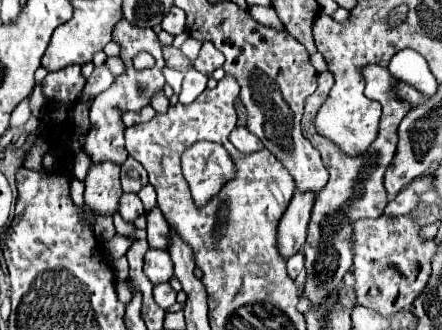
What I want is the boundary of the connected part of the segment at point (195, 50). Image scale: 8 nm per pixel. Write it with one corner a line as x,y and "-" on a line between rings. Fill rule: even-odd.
187,38
185,40
185,44
181,46
181,52
189,58
189,62
193,64
195,62
195,58
197,58
197,54
199,54
199,50
201,50
201,42
199,40
195,40
195,38

